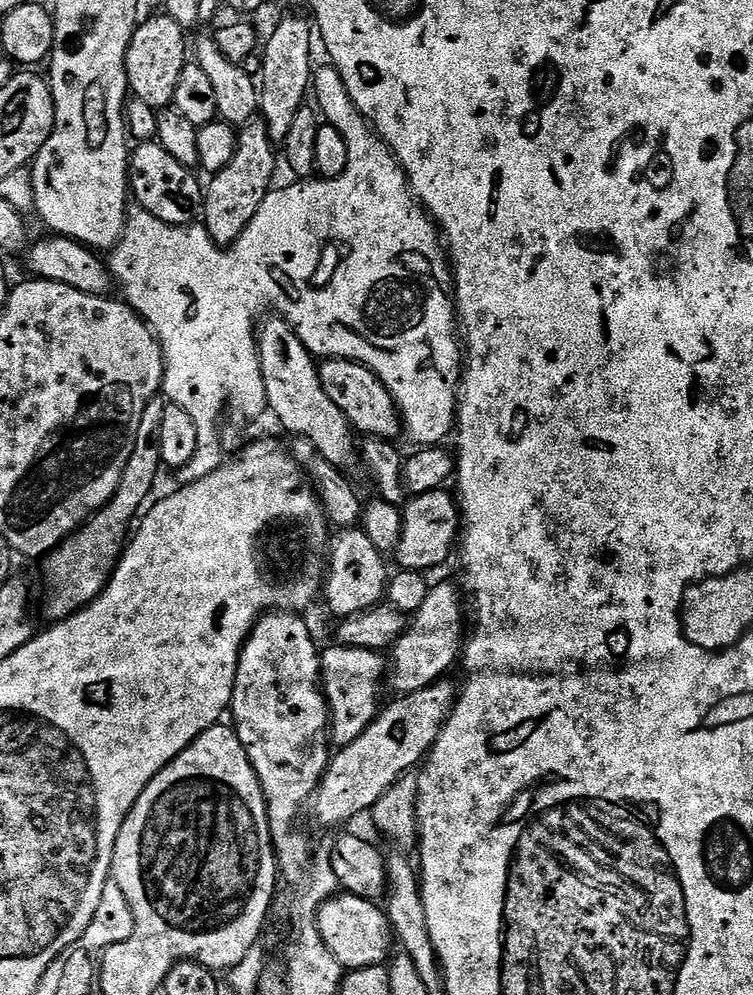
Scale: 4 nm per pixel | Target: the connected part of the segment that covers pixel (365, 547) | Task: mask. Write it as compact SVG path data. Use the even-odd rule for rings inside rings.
M359 527L346 528L337 531L330 540L330 555L326 560L326 579L322 585L323 599L328 599L328 608L336 615L336 618L353 616L359 612L366 612L370 608L375 608L385 599L388 590L390 571L384 565L385 553L379 552L366 538L366 534Z

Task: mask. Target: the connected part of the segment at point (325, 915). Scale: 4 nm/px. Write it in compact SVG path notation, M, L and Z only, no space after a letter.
M330 896L317 909L317 928L327 949L344 970L379 968L389 959L392 944L394 948L394 933L388 924L385 909L379 903L363 900L361 896Z

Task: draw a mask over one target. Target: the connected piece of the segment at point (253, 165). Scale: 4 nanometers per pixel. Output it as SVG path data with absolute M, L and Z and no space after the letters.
M263 119L251 120L249 124L239 129L234 158L230 158L230 166L215 173L209 179L212 181L204 188L202 223L216 244L221 246L233 244L242 234L242 230L246 230L250 218L258 214L258 206L262 206L269 192L273 191L272 179L276 176L276 160L278 164L278 152Z

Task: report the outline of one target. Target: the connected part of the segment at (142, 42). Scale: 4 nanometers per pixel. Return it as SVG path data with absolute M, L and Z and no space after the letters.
M167 14L152 16L149 20L141 19L137 23L136 33L130 38L130 46L126 50L128 86L135 99L157 110L172 104L178 78L190 56L190 44L184 41L184 36L185 28Z

